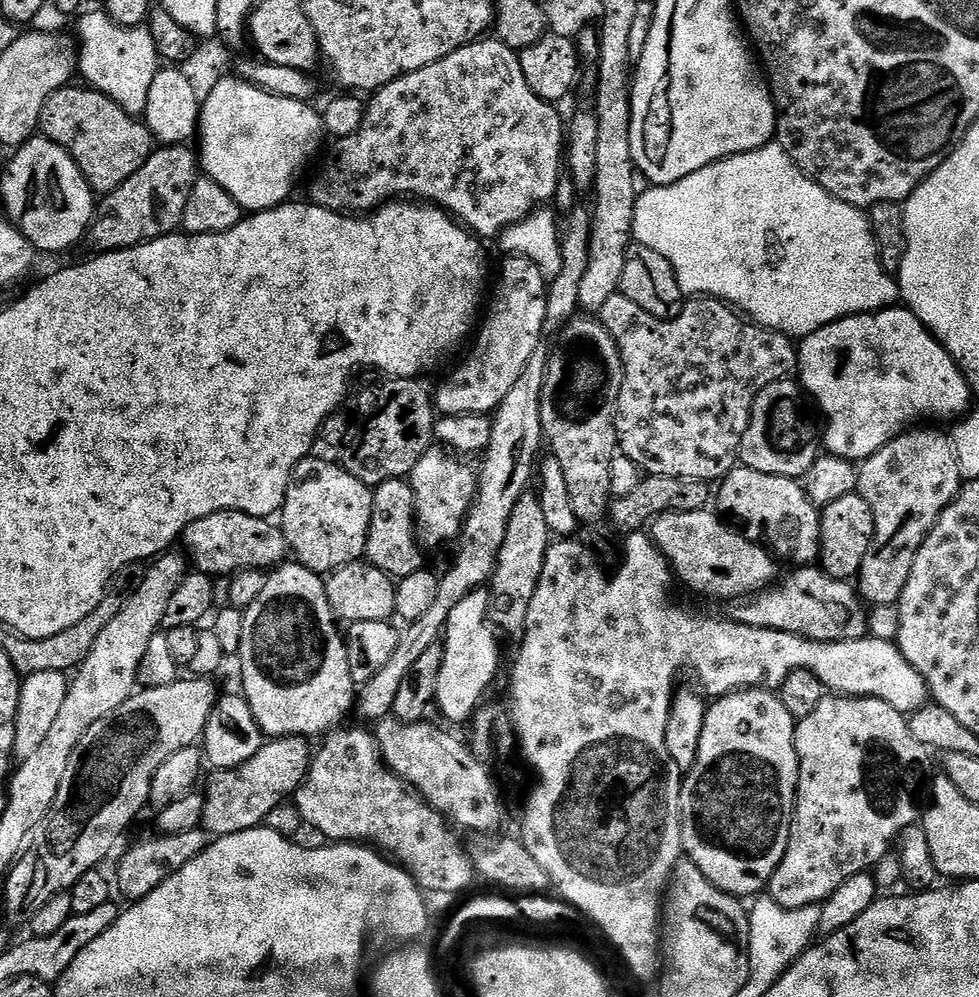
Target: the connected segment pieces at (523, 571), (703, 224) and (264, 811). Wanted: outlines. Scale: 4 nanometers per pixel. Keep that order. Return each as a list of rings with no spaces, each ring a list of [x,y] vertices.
[[[532,490],[524,492],[514,506],[514,514],[510,514],[506,538],[490,581],[490,620],[501,633],[504,631],[506,635],[516,637],[523,633],[530,614],[530,602],[534,602],[534,590],[538,590],[544,559],[553,540],[552,531],[546,526],[546,517],[542,514],[539,495]]]
[[[776,142],[766,144],[753,152],[743,152],[740,156],[730,156],[721,163],[706,166],[701,172],[690,174],[673,184],[649,187],[647,192],[638,196],[632,235],[635,243],[650,250],[658,250],[658,254],[662,254],[662,258],[670,262],[685,297],[723,300],[725,304],[747,314],[761,328],[773,328],[774,331],[784,332],[793,338],[814,334],[822,330],[822,326],[830,326],[847,316],[891,308],[900,300],[900,285],[894,279],[893,273],[891,276],[884,269],[886,264],[880,255],[880,246],[876,243],[876,233],[872,230],[869,217],[861,209],[834,198],[825,188],[818,186],[818,182],[811,180]]]
[[[277,736],[269,739],[244,764],[237,768],[213,771],[208,785],[202,788],[204,798],[203,831],[213,837],[238,834],[242,830],[261,827],[264,820],[280,804],[284,792],[295,793],[308,777],[314,750],[303,736]]]

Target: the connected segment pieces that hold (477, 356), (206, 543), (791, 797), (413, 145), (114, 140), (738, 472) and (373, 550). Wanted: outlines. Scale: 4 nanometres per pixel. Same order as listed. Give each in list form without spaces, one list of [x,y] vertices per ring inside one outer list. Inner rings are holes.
[[[515,254],[503,258],[500,277],[494,280],[496,293],[487,301],[468,357],[449,374],[445,384],[434,388],[434,407],[440,416],[495,413],[530,362],[530,354],[545,339],[549,281],[530,258]]]
[[[215,512],[206,518],[198,518],[198,522],[190,522],[182,534],[183,544],[191,567],[213,578],[228,578],[244,568],[272,570],[290,556],[283,527],[279,523],[245,512]]]
[[[767,688],[730,692],[708,704],[698,758],[682,780],[682,842],[687,859],[696,863],[714,886],[731,896],[759,897],[786,854],[800,769],[794,743],[797,723],[781,697]]]
[[[484,38],[477,43],[467,44],[465,48],[459,48],[454,54],[450,54],[422,70],[414,70],[410,74],[399,76],[394,82],[379,89],[367,101],[362,126],[358,130],[354,130],[354,134],[335,141],[336,160],[330,161],[313,178],[311,203],[318,204],[322,208],[329,208],[331,212],[371,214],[389,202],[396,202],[401,198],[415,198],[417,201],[427,202],[444,209],[445,212],[458,218],[459,223],[475,233],[477,237],[499,237],[501,232],[522,222],[526,217],[531,216],[537,208],[555,201],[556,191],[562,183],[560,167],[562,170],[566,164],[566,124],[564,120],[560,121],[556,108],[555,103],[538,98],[538,94],[534,94],[534,90],[530,90],[530,82],[526,82],[526,74],[522,74],[517,49],[506,46],[495,38]]]
[[[67,86],[46,98],[42,106],[39,131],[43,139],[52,140],[74,158],[80,172],[97,194],[120,188],[134,170],[152,157],[154,139],[143,119],[126,114],[118,102],[91,86]]]
[[[737,466],[719,481],[718,488],[719,511],[725,517],[733,516],[739,531],[749,540],[762,542],[781,561],[793,560],[796,566],[812,566],[819,561],[821,509],[812,505],[799,479],[758,474],[758,470]]]
[[[402,479],[387,480],[375,485],[372,493],[372,521],[364,550],[367,563],[393,578],[409,576],[418,570],[416,544],[418,545],[416,500],[412,497],[411,483]]]

